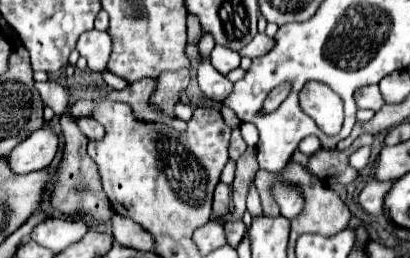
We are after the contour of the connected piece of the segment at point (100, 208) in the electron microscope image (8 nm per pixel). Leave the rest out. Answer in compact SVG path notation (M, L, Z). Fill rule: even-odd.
M70 117L60 119L60 125L62 125L62 131L64 131L64 143L66 145L64 145L64 159L62 159L62 165L60 165L60 177L58 177L54 193L52 193L54 209L58 209L62 213L68 213L68 215L78 213L78 211L90 213L100 221L110 219L114 215L114 211L112 211L112 205L110 205L110 201L108 201L108 197L102 189L96 163L86 153L88 139L82 135L80 129L76 129L76 125Z

